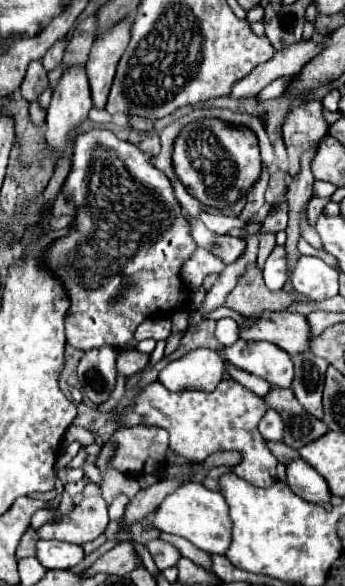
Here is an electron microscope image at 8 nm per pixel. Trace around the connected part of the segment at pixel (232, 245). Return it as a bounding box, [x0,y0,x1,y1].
[216,235,246,263]

